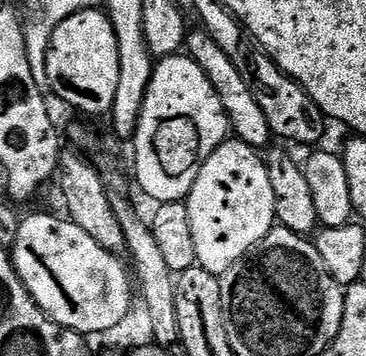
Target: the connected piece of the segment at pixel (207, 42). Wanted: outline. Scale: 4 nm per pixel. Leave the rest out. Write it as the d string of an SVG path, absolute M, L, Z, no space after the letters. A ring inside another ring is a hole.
M202 28L193 29L186 39L186 54L196 61L202 72L206 72L210 84L214 84L214 92L218 92L222 100L222 108L228 113L231 133L239 141L250 144L258 151L263 151L269 145L267 142L273 141L274 138L270 124L266 124L266 116L262 108L258 108L258 100L254 100L254 92L250 92L246 80L242 80L242 72L238 72L238 68L234 68L233 62L230 61L230 56L226 56L226 52L218 48L218 40L214 40L214 36L210 36Z

